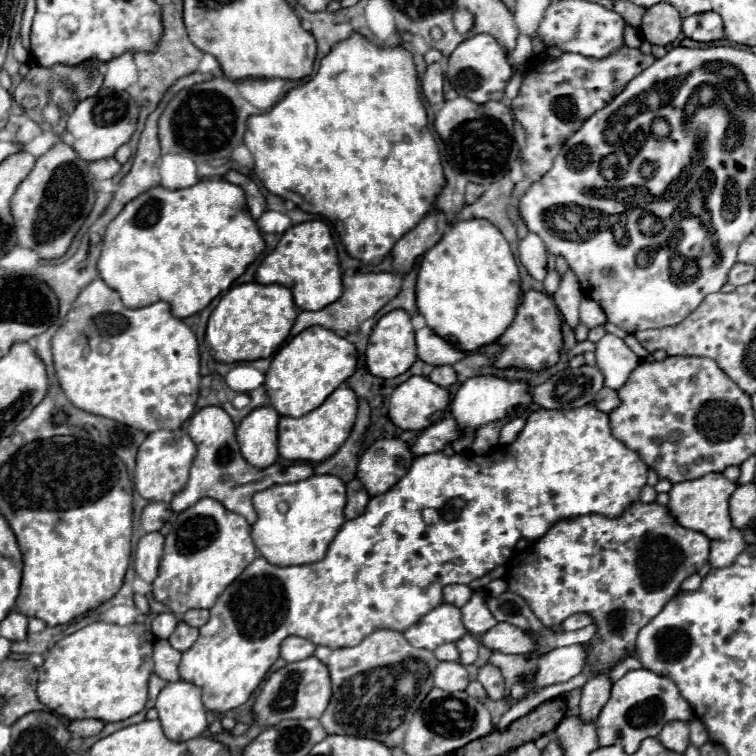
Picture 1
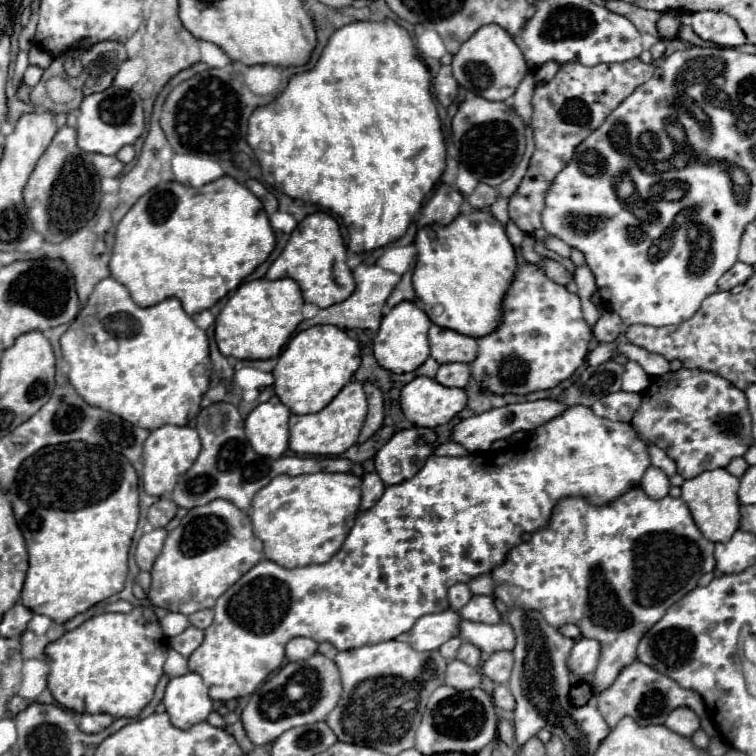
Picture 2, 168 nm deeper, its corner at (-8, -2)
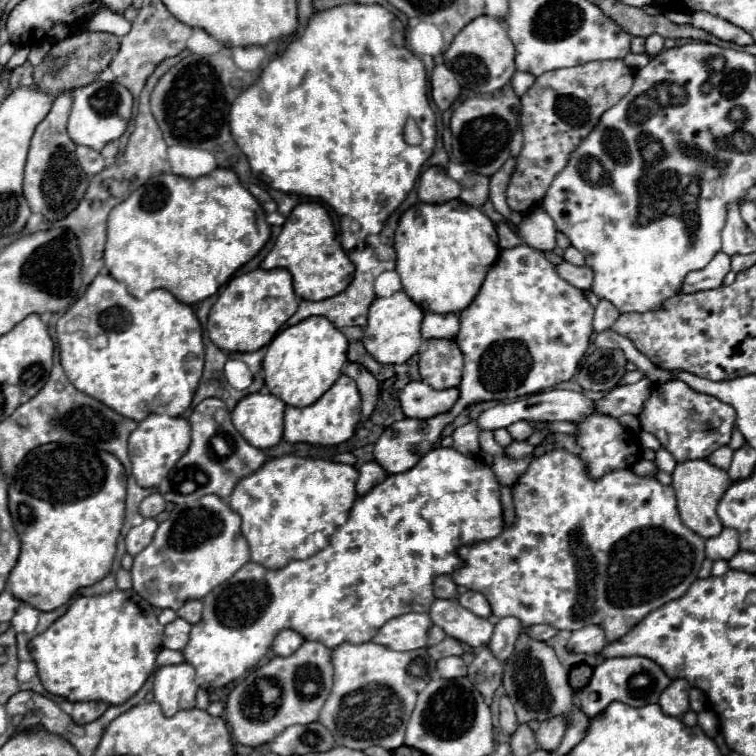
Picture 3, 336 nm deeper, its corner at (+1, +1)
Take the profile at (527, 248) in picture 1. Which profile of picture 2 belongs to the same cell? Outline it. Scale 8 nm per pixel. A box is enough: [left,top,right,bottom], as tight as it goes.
[540,260,574,284]

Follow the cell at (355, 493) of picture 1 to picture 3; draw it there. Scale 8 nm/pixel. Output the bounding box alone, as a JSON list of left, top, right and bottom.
[357,461,387,497]

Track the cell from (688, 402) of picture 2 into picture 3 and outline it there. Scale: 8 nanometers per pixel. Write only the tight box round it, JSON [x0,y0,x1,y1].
[639,379,735,463]

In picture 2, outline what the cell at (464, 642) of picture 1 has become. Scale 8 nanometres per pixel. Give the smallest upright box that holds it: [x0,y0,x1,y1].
[456,642,480,666]

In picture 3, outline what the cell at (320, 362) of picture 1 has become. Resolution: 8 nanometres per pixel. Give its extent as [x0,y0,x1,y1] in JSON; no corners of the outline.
[263,317,348,407]

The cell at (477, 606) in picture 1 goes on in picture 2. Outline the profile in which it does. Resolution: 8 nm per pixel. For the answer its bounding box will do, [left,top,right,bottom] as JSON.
[460,596,502,624]

